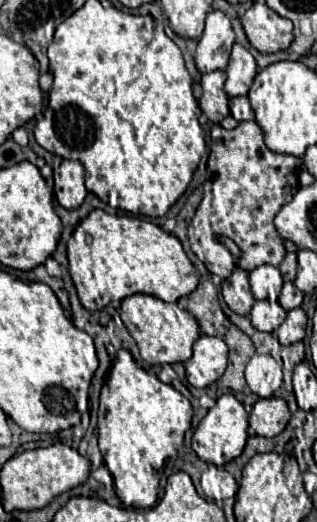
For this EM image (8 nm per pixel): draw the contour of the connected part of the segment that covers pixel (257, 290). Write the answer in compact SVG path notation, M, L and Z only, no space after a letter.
M257 266L253 272L249 272L249 284L251 294L255 300L271 300L275 302L281 292L281 274L275 266Z

